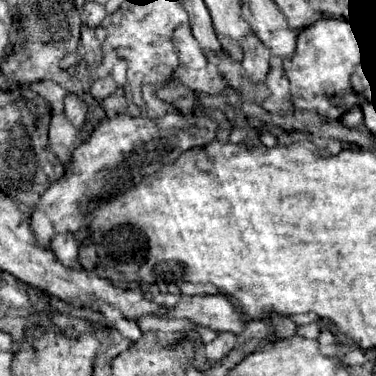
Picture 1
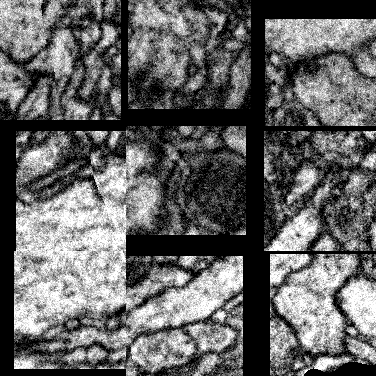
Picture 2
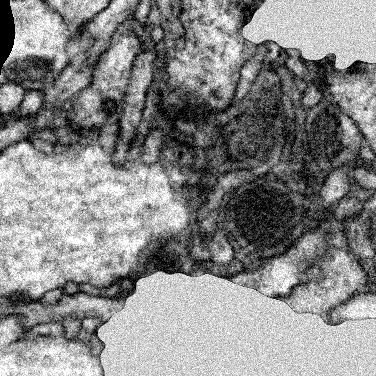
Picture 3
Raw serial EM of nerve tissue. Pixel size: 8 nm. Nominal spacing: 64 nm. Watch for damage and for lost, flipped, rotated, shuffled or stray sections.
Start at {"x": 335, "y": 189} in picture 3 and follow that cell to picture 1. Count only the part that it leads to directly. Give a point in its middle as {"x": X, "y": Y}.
{"x": 65, "y": 252}

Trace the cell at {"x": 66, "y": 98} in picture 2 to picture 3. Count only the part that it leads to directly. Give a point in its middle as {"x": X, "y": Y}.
{"x": 132, "y": 118}

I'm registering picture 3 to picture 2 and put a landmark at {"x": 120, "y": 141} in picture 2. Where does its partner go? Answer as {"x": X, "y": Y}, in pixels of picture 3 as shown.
{"x": 149, "y": 131}

